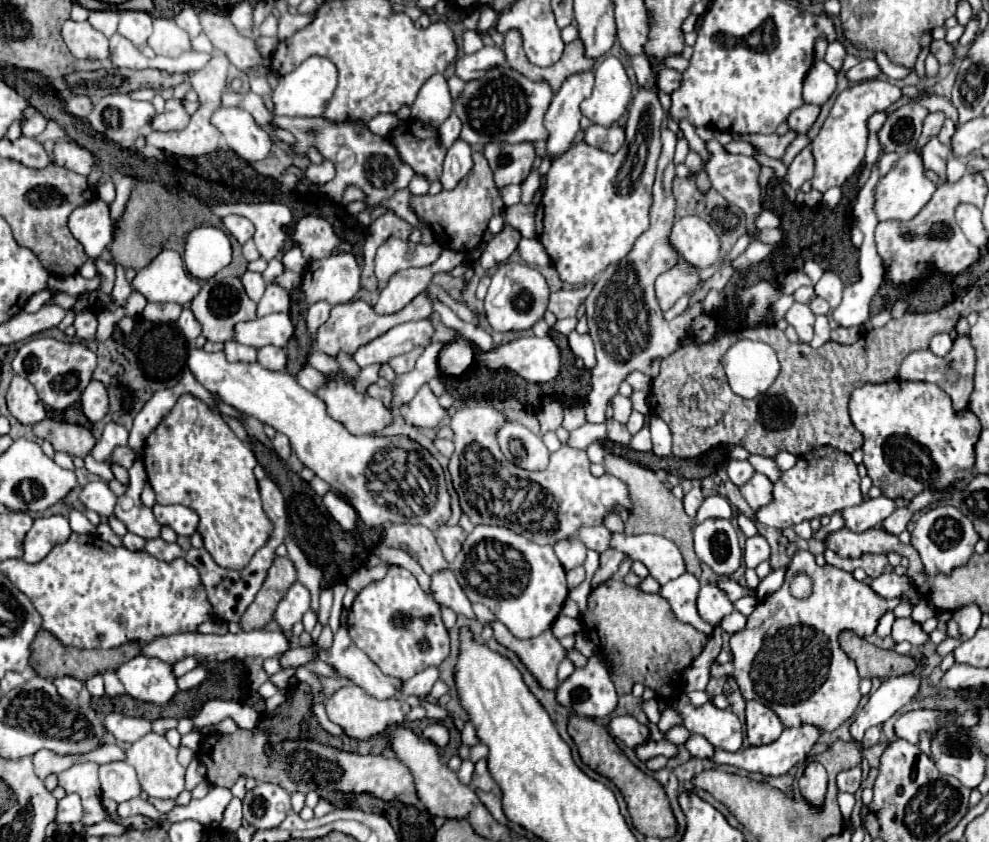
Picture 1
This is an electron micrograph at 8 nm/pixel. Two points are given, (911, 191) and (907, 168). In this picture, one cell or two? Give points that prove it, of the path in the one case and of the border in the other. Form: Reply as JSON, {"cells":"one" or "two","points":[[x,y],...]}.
{"cells":"one","points":[[910,182]]}

